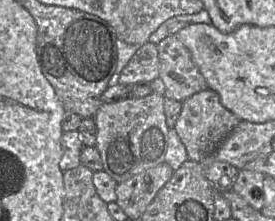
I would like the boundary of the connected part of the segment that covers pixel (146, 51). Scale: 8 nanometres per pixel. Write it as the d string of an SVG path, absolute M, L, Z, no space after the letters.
M150 41L142 45L123 68L119 83L133 85L139 82L152 82L159 77L160 61L157 45Z

